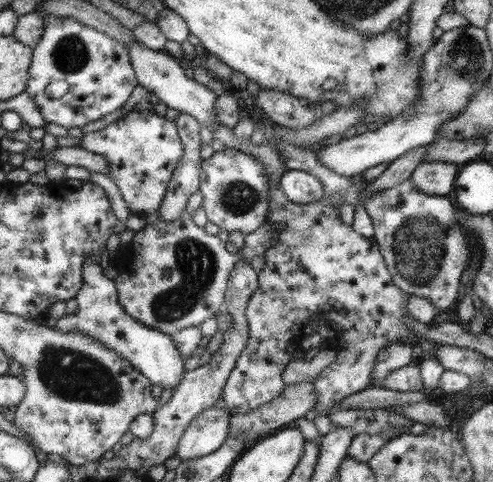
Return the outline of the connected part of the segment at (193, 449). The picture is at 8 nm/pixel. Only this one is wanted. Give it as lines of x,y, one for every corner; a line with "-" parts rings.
215,403
198,413
178,440
176,455
186,461
214,453
229,434
230,418
229,413

